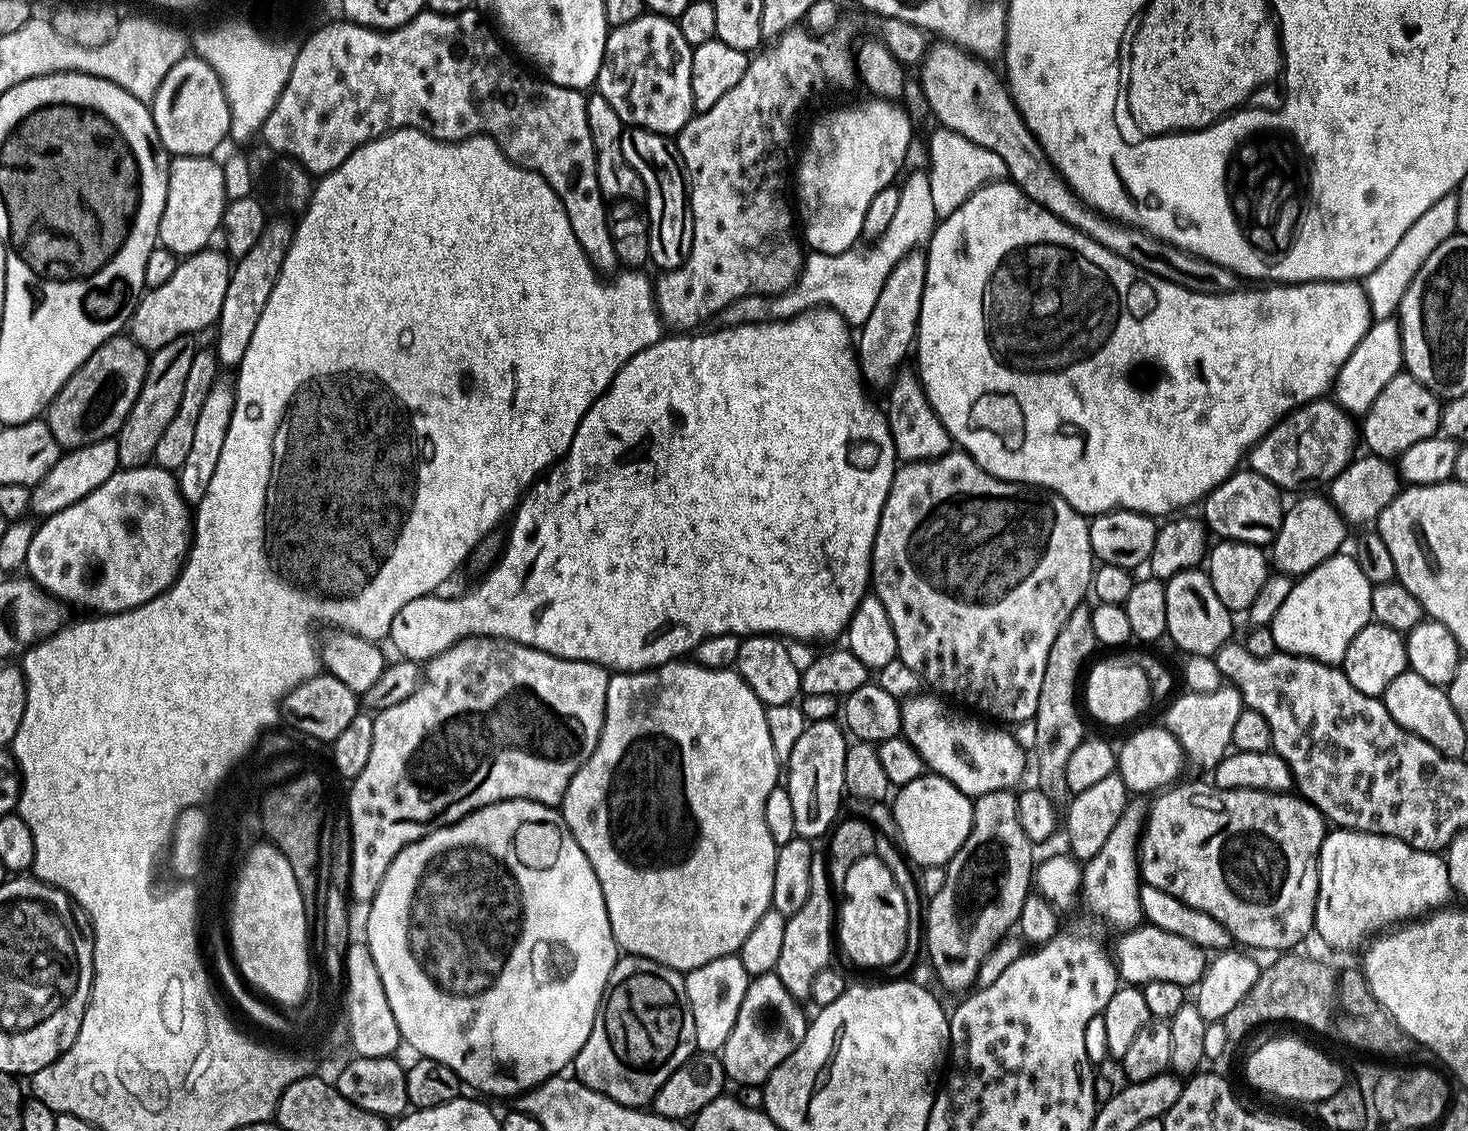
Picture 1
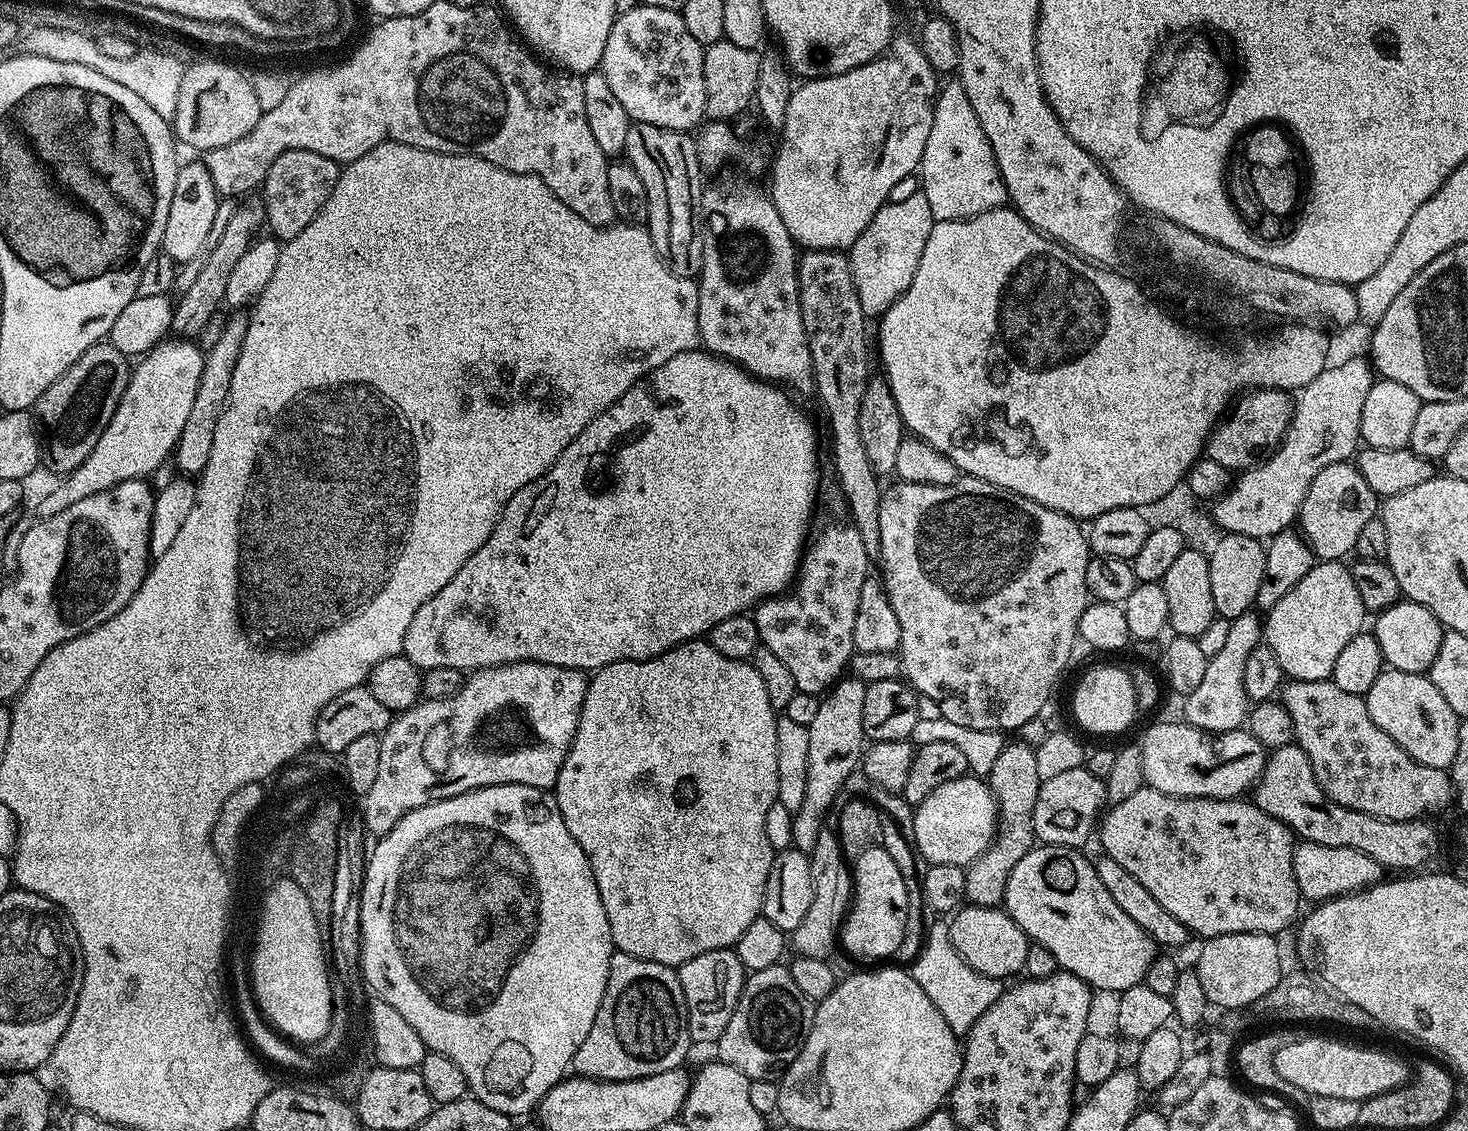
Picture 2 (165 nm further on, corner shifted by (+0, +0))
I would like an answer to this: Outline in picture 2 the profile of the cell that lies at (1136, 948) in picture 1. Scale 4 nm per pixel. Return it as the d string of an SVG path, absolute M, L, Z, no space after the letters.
M1033 846L1022 862L1010 870L1002 907L1026 933L1031 943L1046 946L1046 950L1054 954L1057 969L1074 974L1093 990L1125 992L1130 990L1130 986L1144 983L1146 970L1158 955L1158 945L1152 941L1150 934L1146 934L1146 930L1142 930L1142 926L1136 925L1118 907L1114 898L1110 898L1106 886L1102 886L1098 879L1095 863L1087 860L1084 854L1066 846Z

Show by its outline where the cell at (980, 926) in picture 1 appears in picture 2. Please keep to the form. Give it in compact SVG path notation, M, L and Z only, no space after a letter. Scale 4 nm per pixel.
M1023 742L1005 743L994 766L988 771L986 783L996 799L998 823L992 844L973 864L966 868L965 901L978 907L994 907L1003 901L1010 870L1022 862L1022 858L1037 843L1034 834L1034 802L1038 802L1038 790L1042 781L1035 761L1036 749Z

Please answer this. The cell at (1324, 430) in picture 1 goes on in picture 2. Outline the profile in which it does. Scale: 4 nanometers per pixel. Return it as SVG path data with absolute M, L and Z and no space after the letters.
M1254 388L1245 391L1208 435L1207 459L1218 462L1218 466L1226 466L1232 474L1259 466L1283 442L1292 421L1293 407L1293 393L1283 388Z

